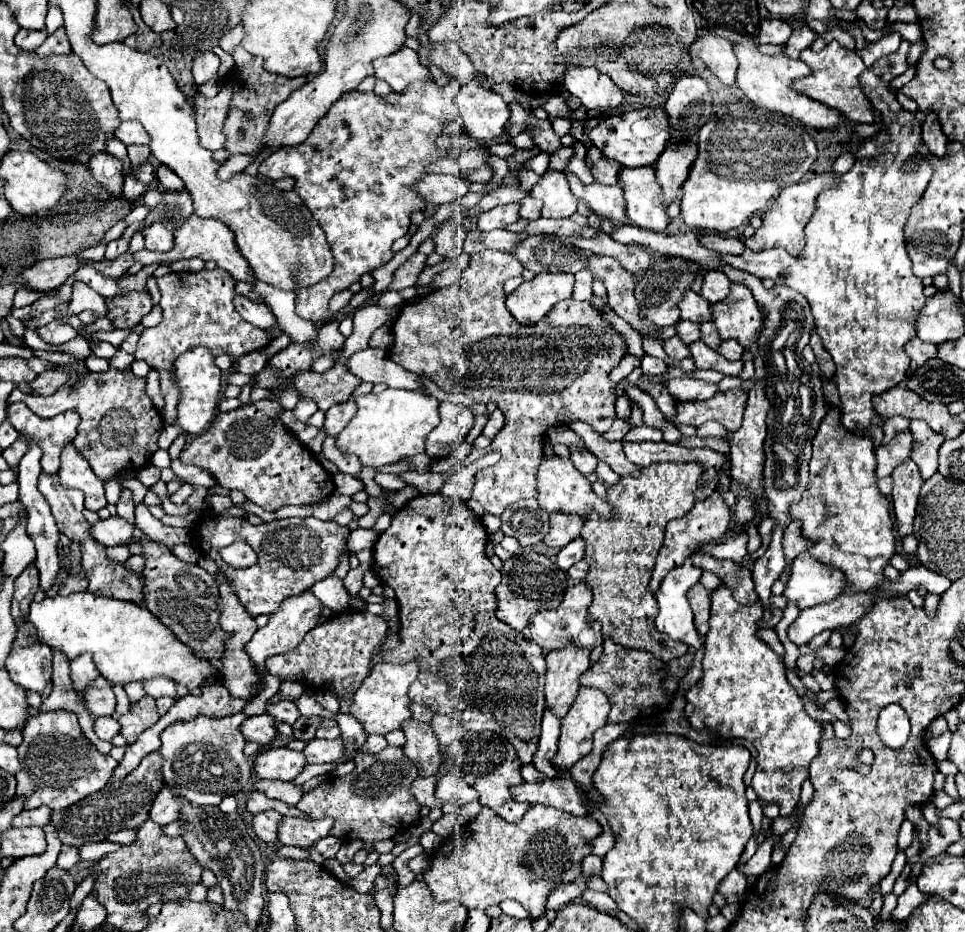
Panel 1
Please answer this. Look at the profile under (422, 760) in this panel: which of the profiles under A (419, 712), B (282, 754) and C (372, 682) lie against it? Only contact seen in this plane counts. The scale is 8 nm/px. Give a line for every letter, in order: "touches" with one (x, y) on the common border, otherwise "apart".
A: touches (420, 721)
B: apart
C: touches (404, 721)

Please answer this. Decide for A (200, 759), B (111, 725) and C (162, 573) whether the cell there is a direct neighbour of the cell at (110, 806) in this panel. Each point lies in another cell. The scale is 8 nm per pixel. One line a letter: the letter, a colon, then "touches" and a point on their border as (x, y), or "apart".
A: touches (161, 765)
B: apart
C: apart

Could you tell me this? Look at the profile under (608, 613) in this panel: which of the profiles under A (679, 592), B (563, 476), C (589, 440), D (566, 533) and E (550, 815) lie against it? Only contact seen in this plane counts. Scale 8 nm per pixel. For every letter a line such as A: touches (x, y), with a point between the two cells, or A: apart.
A: touches (662, 632)
B: touches (597, 511)
C: touches (632, 474)
D: touches (580, 528)
E: apart

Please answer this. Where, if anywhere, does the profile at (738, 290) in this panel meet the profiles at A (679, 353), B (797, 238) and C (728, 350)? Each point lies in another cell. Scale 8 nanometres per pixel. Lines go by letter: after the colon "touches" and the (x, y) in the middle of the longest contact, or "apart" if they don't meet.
A: apart
B: apart
C: touches (736, 341)

